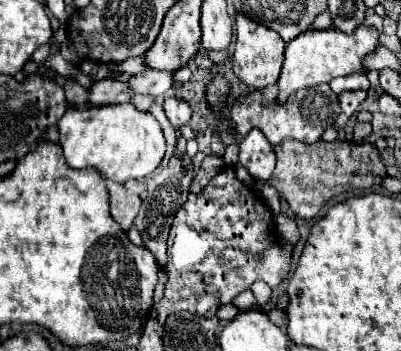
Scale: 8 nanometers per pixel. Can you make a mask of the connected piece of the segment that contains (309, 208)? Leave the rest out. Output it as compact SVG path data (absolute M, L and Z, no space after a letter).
M289 138L275 146L275 154L277 166L273 170L273 176L269 178L269 184L287 200L295 216L303 220L313 218L329 198L355 188L373 188L379 184L381 176L385 176L385 168L379 160L377 148L367 142L349 144L335 140L333 144L327 144L319 140L315 144L303 144Z

